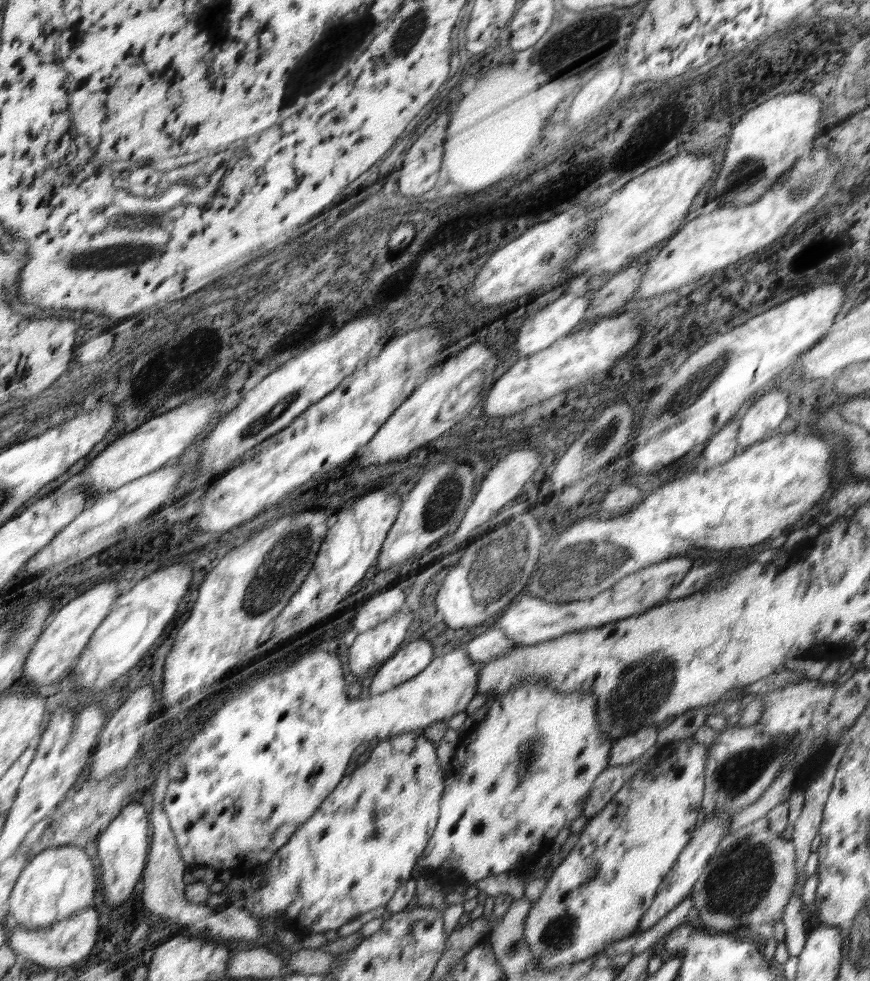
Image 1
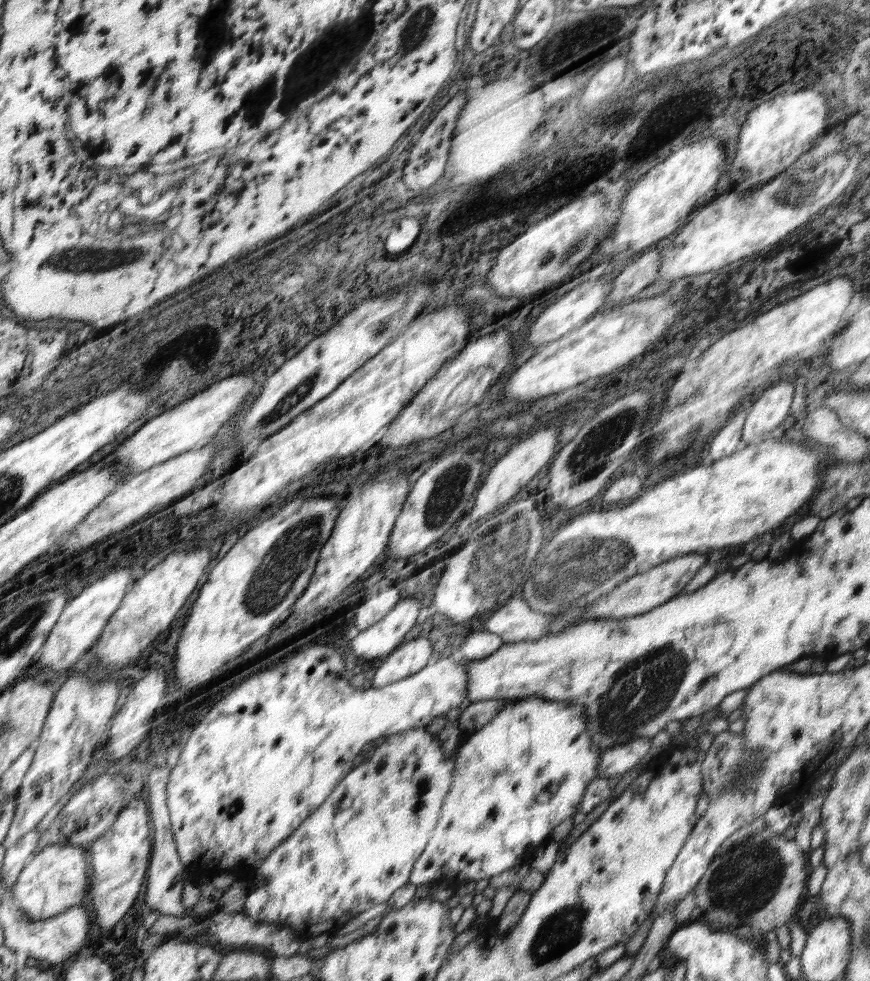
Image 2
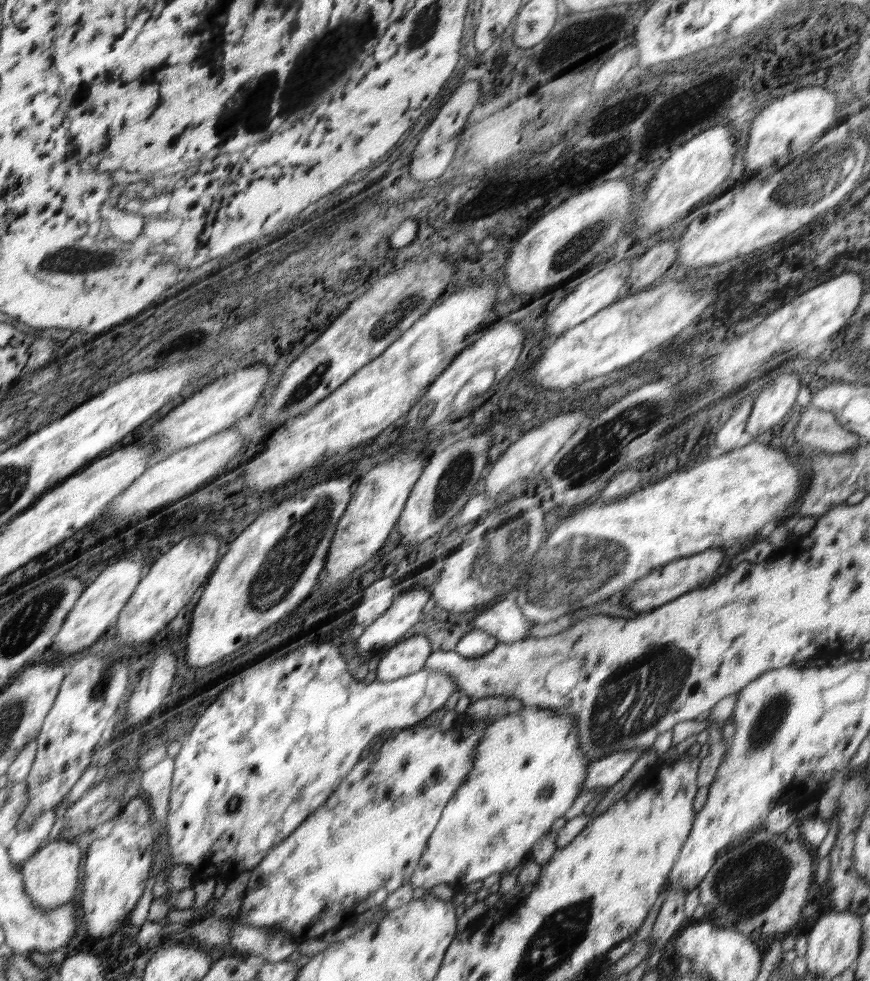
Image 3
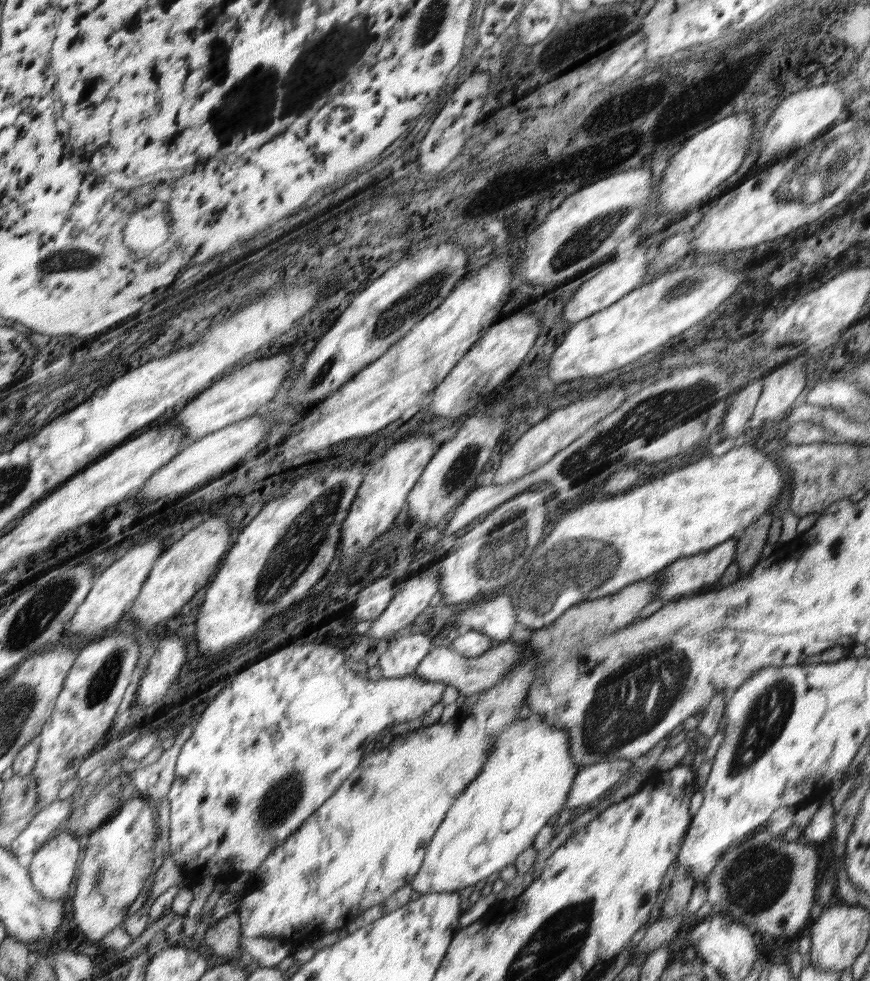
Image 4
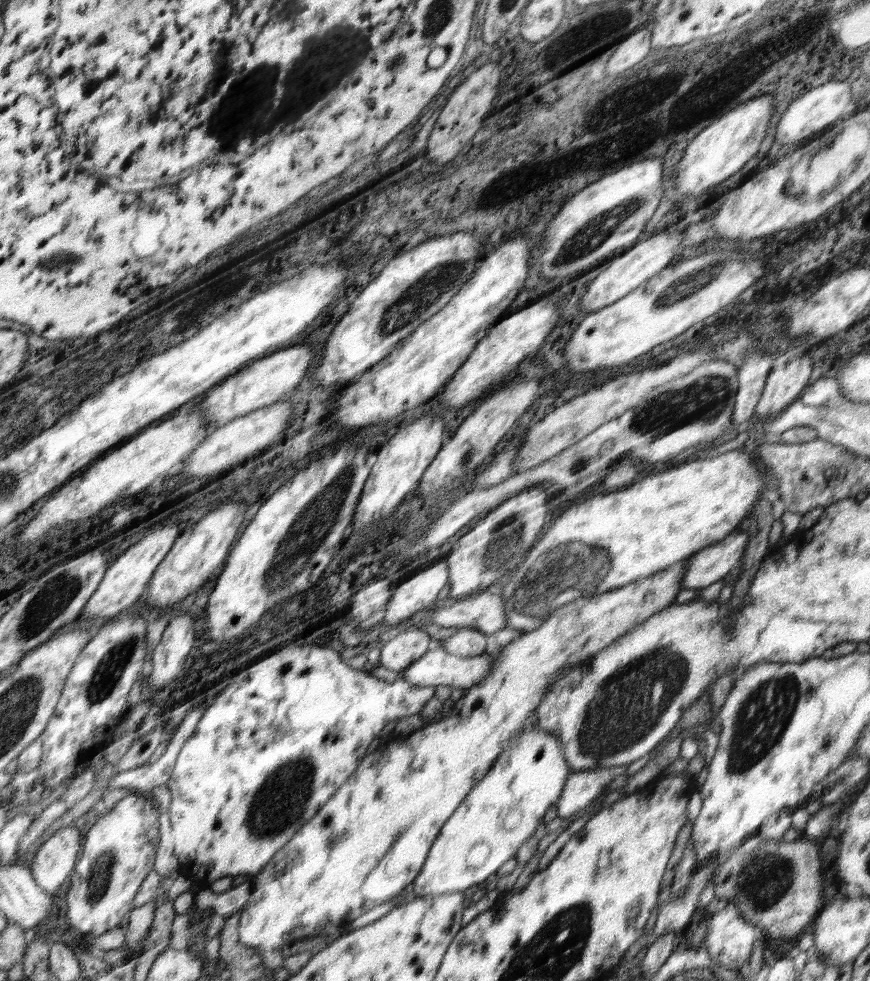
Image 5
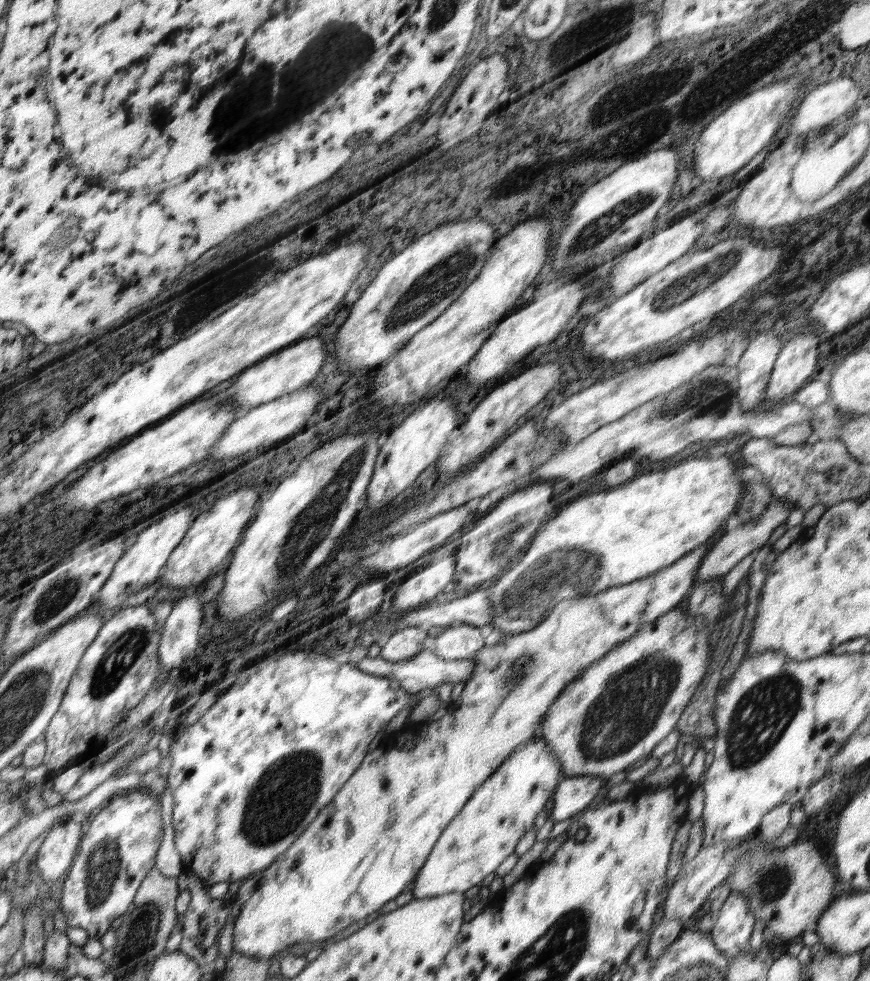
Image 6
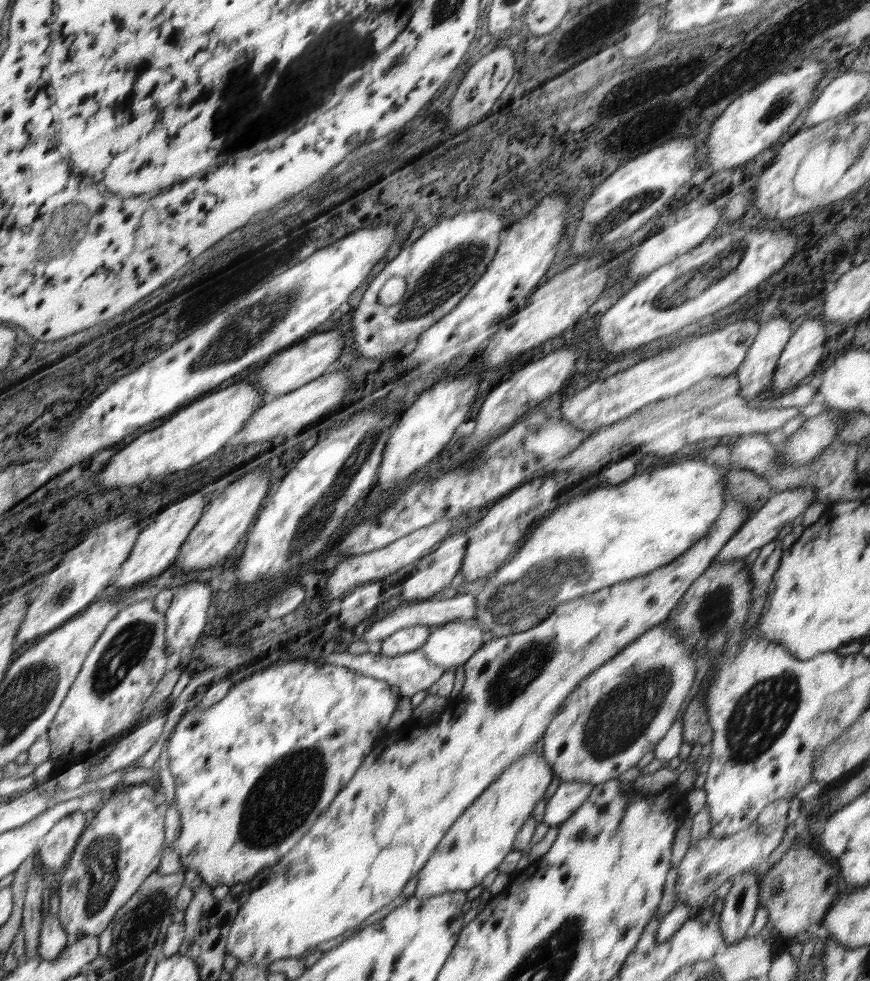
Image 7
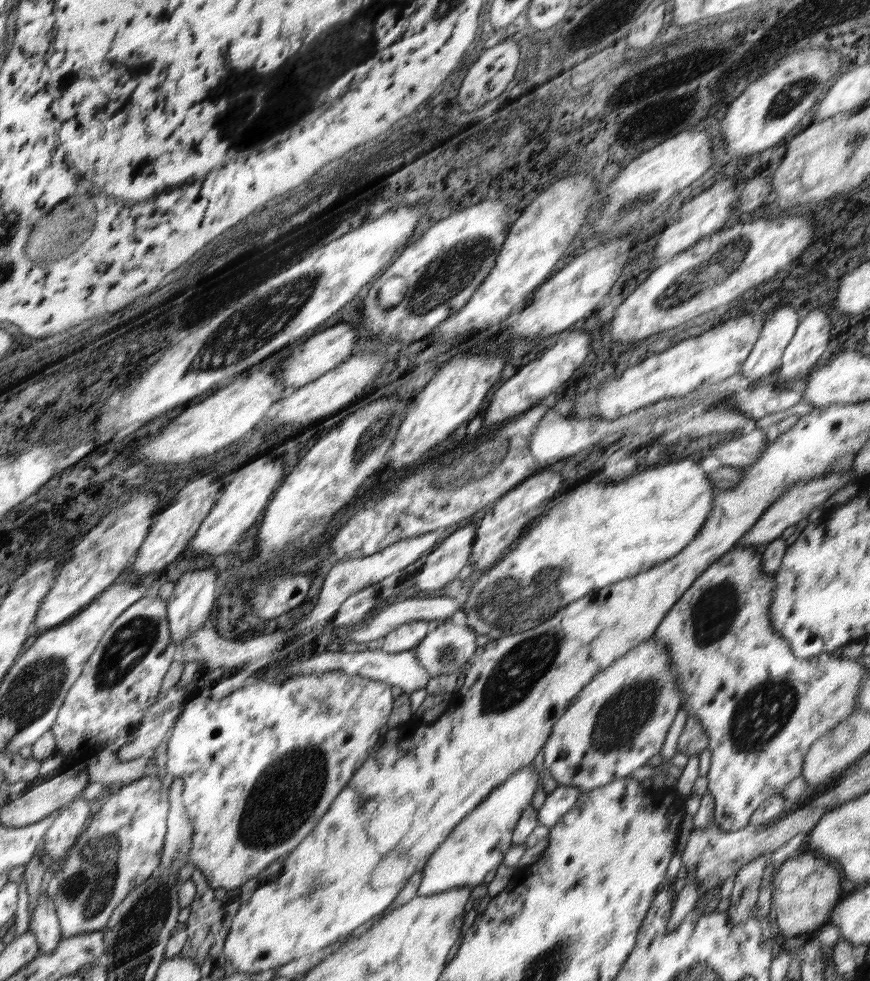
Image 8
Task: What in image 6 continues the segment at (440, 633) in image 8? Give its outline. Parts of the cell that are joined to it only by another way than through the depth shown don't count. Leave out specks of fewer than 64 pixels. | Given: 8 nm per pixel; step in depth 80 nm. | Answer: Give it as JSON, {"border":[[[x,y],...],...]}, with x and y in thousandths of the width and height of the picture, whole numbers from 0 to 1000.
{"border":[[[521,636],[494,656],[494,662],[510,673],[545,672],[557,659],[552,639],[538,636]]]}

